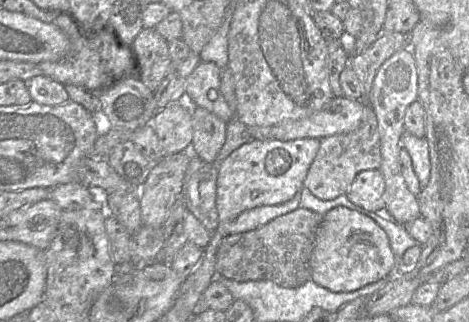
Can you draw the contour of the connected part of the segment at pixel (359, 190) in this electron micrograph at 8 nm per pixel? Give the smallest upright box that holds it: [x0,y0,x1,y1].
[346,169,385,217]

